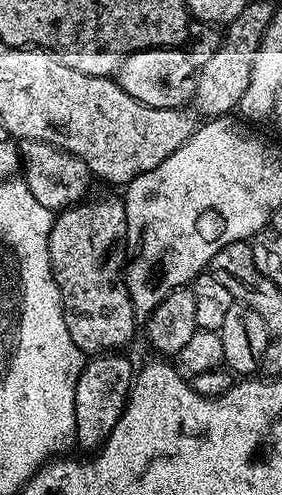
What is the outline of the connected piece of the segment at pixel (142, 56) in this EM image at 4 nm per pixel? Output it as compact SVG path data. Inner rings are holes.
M180 47L144 48L141 52L131 53L122 62L115 73L115 79L120 88L131 94L131 98L147 106L184 109L192 101L197 89L198 71L198 65L194 63L193 57Z

